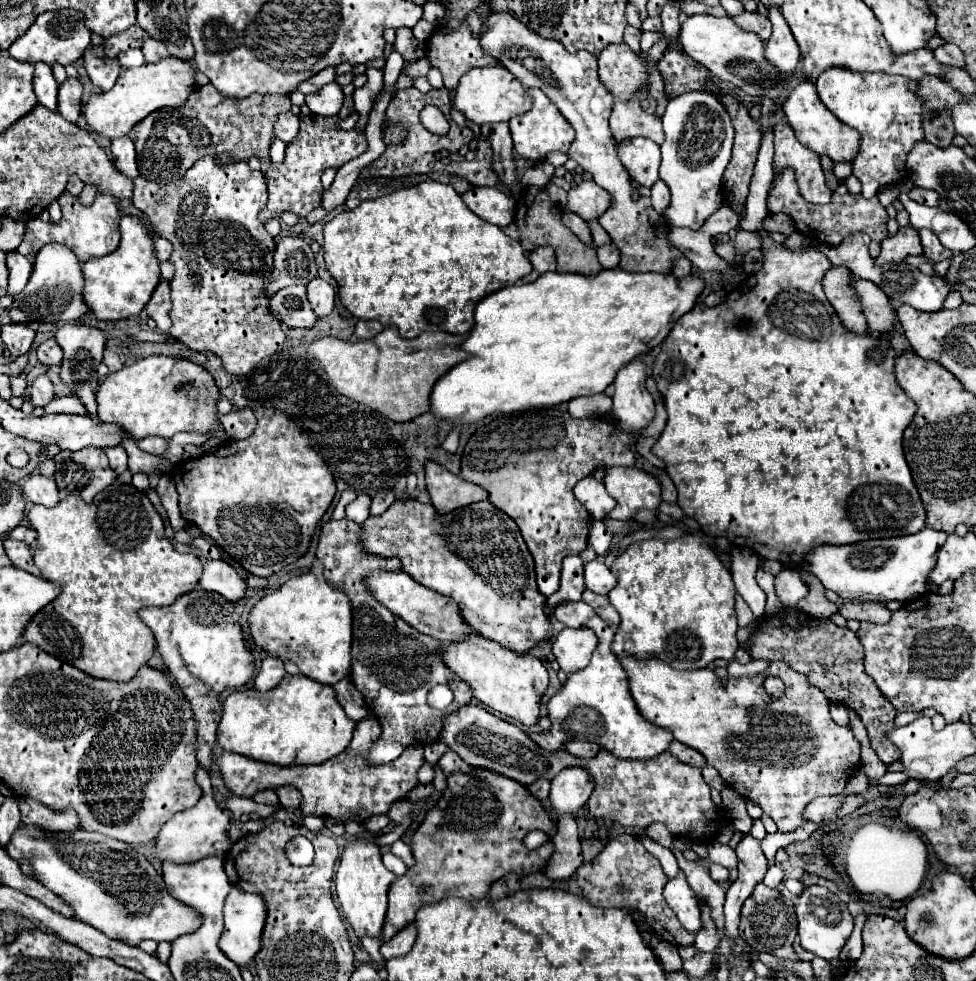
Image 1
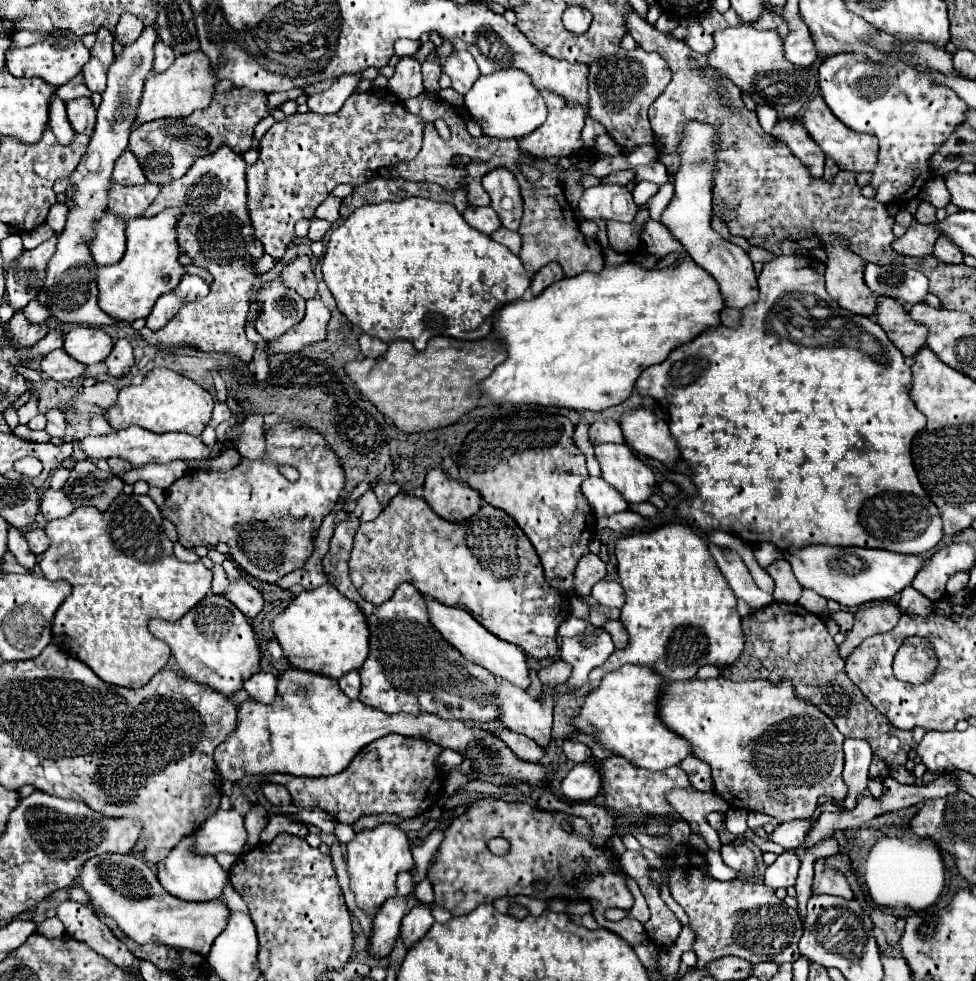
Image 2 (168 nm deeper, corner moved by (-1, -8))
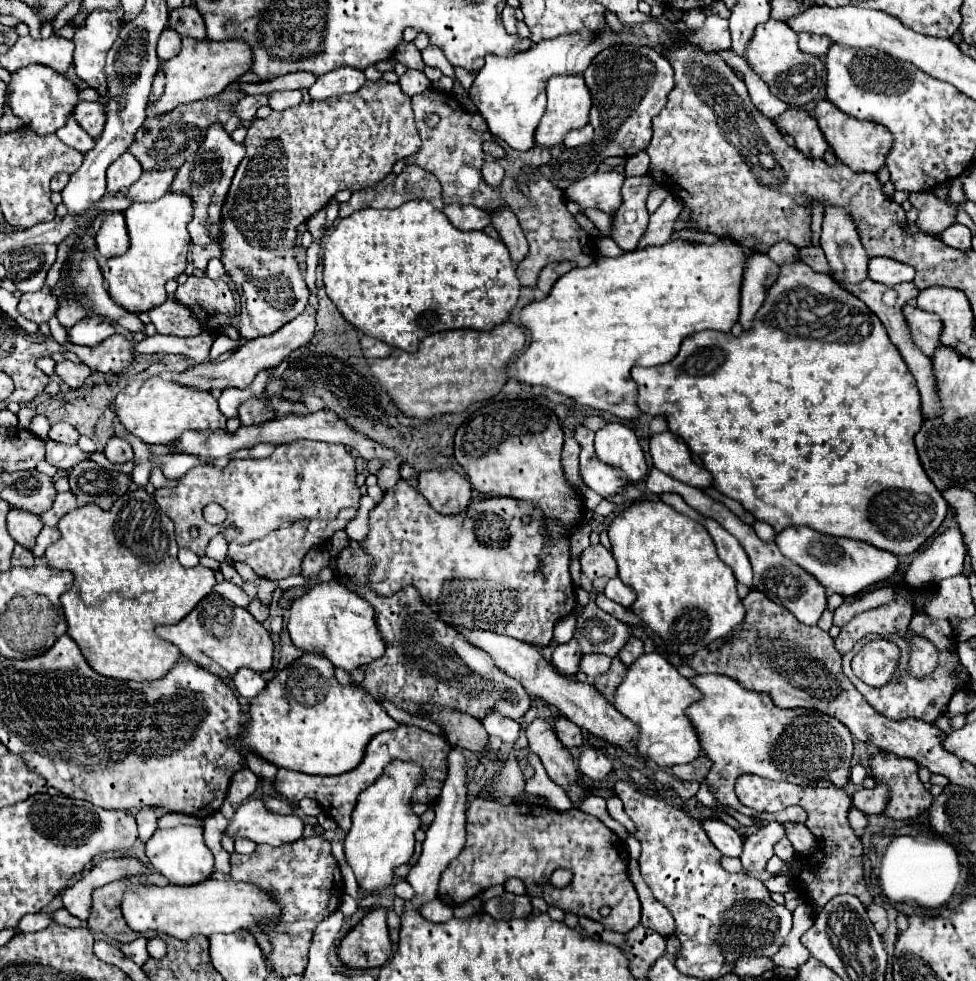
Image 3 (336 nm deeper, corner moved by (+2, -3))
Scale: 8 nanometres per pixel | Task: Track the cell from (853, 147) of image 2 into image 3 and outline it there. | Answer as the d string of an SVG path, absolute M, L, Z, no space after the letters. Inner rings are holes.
M827 99L817 103L815 119L817 119L817 123L821 123L821 131L827 139L827 143L831 145L833 153L837 155L837 159L841 163L845 163L851 171L855 171L855 173L863 173L863 171L877 173L885 165L885 157L887 157L887 153L893 145L893 135L887 127L883 127L879 123L873 123L873 121L855 119L855 117L843 113L841 109L837 109Z

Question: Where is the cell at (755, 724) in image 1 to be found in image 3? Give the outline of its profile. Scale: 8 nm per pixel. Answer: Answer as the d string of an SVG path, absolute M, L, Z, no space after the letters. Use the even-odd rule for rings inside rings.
M697 675L693 685L703 693L703 699L687 709L693 721L703 753L711 757L713 767L707 775L709 791L719 803L737 809L749 817L761 817L769 821L797 821L805 823L807 815L801 807L787 807L779 813L753 815L753 809L741 805L735 795L735 779L743 773L753 773L765 779L789 781L789 783L813 783L827 779L837 787L845 787L849 781L849 769L853 759L853 735L835 721L835 717L823 715L811 709L779 709L767 699L739 687L731 677L725 675Z

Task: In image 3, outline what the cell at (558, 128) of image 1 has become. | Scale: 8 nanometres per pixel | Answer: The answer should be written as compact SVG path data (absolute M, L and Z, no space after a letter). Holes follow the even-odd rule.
M581 75L551 77L547 83L547 109L535 131L535 143L541 147L553 147L563 143L567 131L581 129L583 125L589 123L589 109L591 109L591 95Z

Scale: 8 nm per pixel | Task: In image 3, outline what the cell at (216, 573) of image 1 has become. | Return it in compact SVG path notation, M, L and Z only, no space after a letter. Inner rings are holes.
M253 599L251 605L249 605L249 613L251 613L259 623L263 623L263 621L269 617L269 607L265 607L263 603L259 603L259 599Z

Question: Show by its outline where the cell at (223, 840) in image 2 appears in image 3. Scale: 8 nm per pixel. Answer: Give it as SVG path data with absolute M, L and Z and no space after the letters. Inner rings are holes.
M249 799L237 807L227 833L233 837L247 837L255 843L279 847L301 839L303 819L297 815L273 813L261 799Z

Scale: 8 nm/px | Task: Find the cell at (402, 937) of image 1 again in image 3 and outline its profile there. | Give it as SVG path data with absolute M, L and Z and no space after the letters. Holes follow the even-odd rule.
M451 749L451 753L447 755L447 781L443 785L441 797L435 801L435 821L431 823L431 827L427 829L427 837L423 841L423 853L417 861L415 867L411 867L411 871L407 873L408 883L417 891L417 897L411 901L415 905L415 909L421 909L421 905L425 905L427 901L437 897L437 885L439 885L439 877L443 873L443 869L459 855L459 851L465 845L465 809L467 809L467 759L463 757L463 753L459 749Z

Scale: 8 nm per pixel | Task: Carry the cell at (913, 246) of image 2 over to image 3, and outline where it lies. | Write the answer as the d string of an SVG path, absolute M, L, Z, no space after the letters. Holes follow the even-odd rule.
M931 191L911 193L909 199L919 209L919 229L929 235L939 235L957 221L957 209L947 199L937 199Z

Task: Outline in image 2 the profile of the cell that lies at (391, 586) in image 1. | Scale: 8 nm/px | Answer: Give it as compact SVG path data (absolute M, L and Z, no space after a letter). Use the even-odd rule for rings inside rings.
M426 598L426 612L428 612L428 620L430 624L442 634L442 638L452 644L468 662L474 662L486 670L490 670L494 676L506 678L512 684L516 684L518 688L528 688L530 686L530 678L528 678L528 664L526 664L526 654L522 650L518 650L514 644L508 644L500 638L496 638L494 634L490 634L484 626L480 626L466 610L462 608L452 608L446 606L434 598Z

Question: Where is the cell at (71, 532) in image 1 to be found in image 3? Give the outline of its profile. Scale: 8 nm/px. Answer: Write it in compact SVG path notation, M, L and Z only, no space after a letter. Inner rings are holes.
M137 489L131 495L125 493L109 511L95 505L77 507L61 517L57 527L61 531L61 539L47 547L45 559L53 569L67 569L75 575L73 589L61 595L61 605L69 623L67 635L77 643L91 669L99 675L123 681L151 681L165 677L181 657L181 651L173 643L157 637L155 627L175 625L185 619L185 615L189 615L193 607L213 591L213 571L203 565L191 569L181 567L177 561L173 521L161 511L157 501L145 489Z

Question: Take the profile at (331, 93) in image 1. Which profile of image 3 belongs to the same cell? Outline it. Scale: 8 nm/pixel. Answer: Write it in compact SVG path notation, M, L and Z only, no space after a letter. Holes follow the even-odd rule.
M337 67L325 75L319 75L317 81L309 87L311 99L327 99L341 93L355 93L363 87L365 73L355 67Z

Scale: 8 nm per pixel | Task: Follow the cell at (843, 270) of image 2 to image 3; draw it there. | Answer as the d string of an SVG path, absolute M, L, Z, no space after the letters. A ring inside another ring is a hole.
M825 207L821 247L841 283L859 283L867 279L869 257L859 239L853 217L843 207Z

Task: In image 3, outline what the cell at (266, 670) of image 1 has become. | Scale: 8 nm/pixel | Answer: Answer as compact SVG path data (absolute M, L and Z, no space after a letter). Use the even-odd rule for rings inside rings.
M239 669L235 675L233 675L233 685L235 689L239 691L241 697L247 697L247 699L253 699L255 695L259 695L263 691L263 687L267 685L261 677L261 673L255 673L253 669Z

